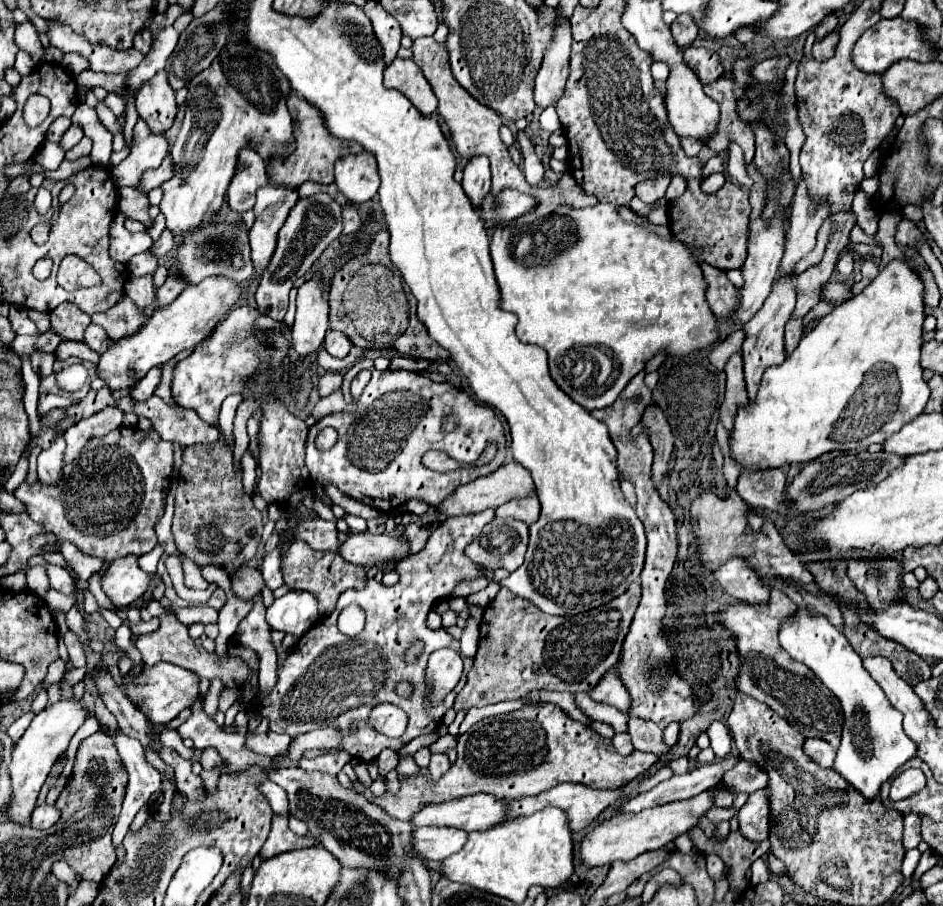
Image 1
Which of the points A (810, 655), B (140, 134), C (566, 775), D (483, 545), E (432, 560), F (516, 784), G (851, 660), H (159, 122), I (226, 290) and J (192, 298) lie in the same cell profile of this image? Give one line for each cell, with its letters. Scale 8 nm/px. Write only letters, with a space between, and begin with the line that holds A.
A G
B
C F
D
E
H
I J

